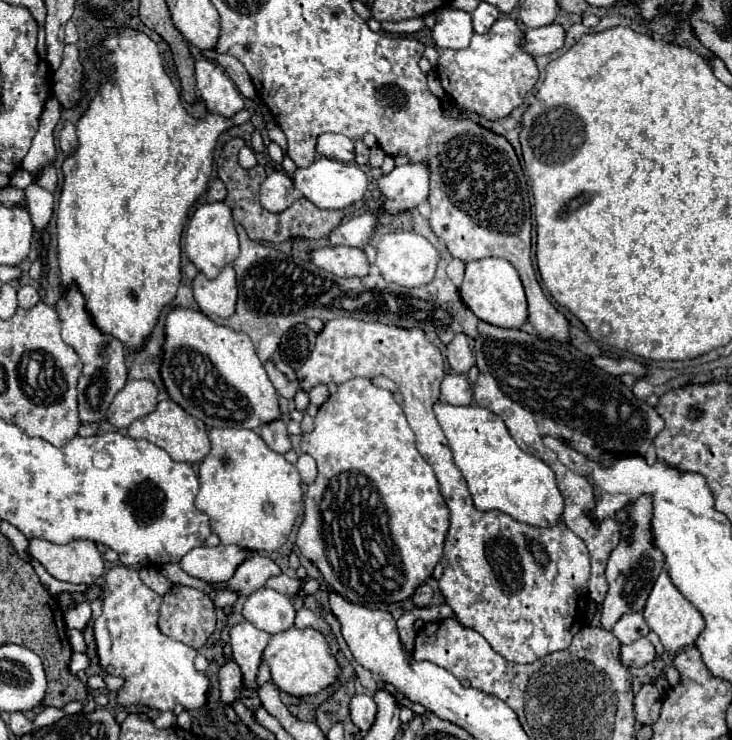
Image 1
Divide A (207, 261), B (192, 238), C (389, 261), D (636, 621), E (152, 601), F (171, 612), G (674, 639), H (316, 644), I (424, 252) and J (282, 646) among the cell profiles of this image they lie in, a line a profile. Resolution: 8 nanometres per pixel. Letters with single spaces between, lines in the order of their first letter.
A B
C I
D
E
F
G
H J

